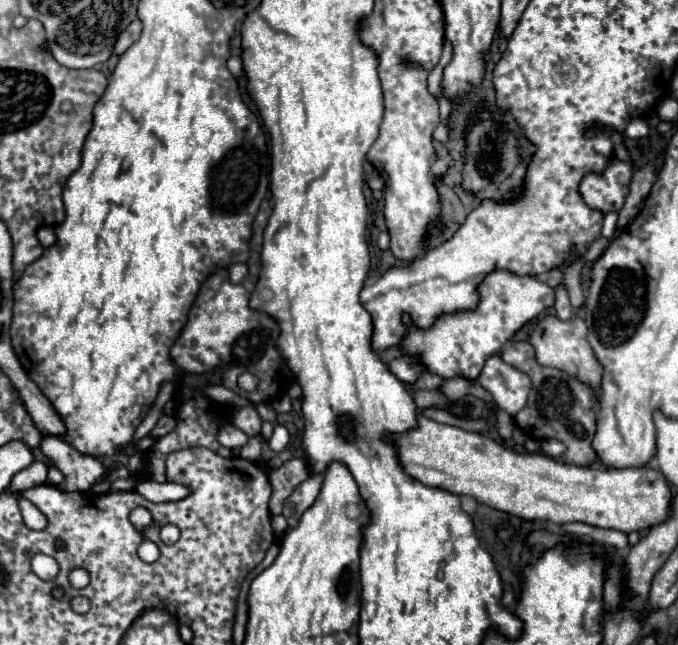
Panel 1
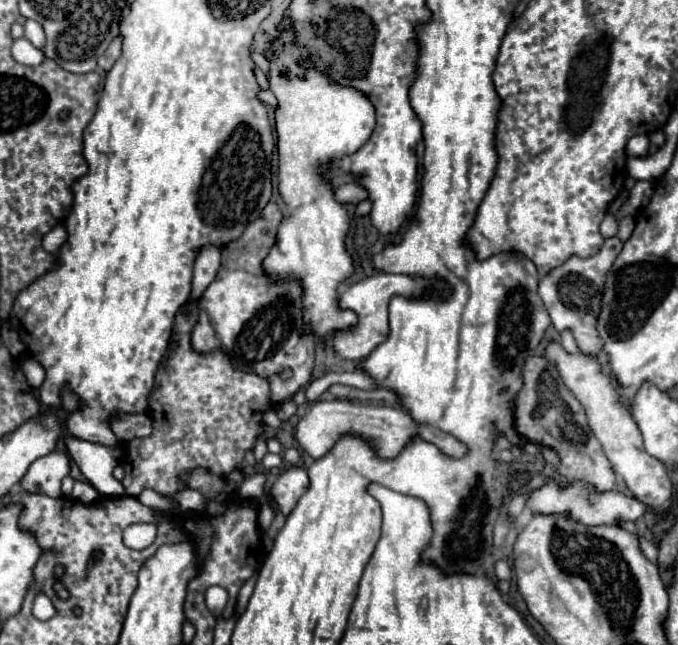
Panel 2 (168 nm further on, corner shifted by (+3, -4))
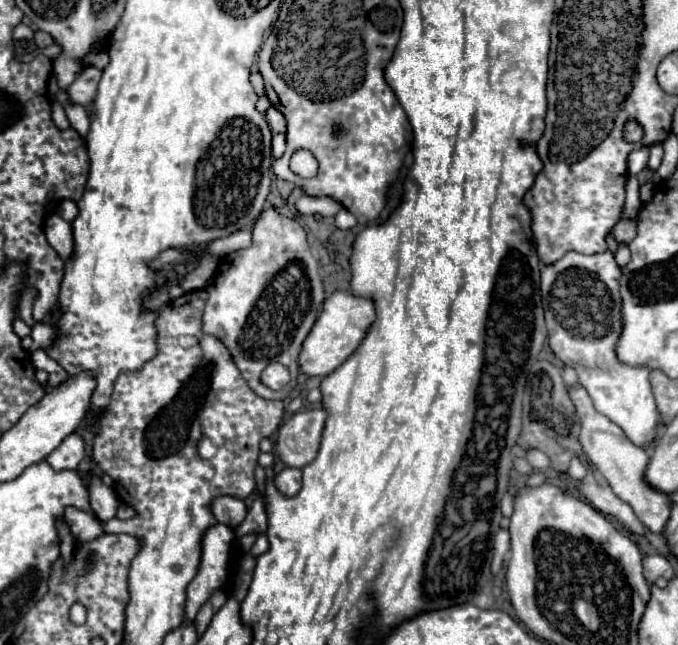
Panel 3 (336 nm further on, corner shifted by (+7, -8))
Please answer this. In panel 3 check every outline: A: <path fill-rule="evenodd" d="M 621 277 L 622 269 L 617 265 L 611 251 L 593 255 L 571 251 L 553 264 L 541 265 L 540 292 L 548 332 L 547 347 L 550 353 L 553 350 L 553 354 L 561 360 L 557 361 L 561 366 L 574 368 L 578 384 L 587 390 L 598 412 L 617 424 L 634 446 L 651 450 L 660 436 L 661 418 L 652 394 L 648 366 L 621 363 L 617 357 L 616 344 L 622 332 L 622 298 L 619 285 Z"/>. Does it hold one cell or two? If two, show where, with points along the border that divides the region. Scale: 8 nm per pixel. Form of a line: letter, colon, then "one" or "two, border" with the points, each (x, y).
A: one

